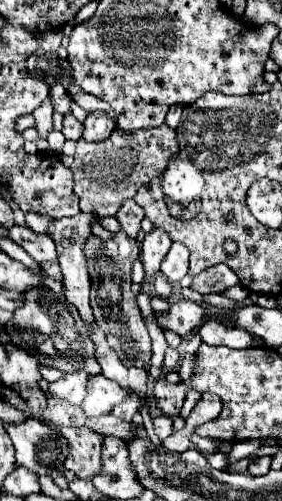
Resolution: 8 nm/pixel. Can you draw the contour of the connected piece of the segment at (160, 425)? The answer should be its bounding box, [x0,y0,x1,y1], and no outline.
[153,415,173,441]

